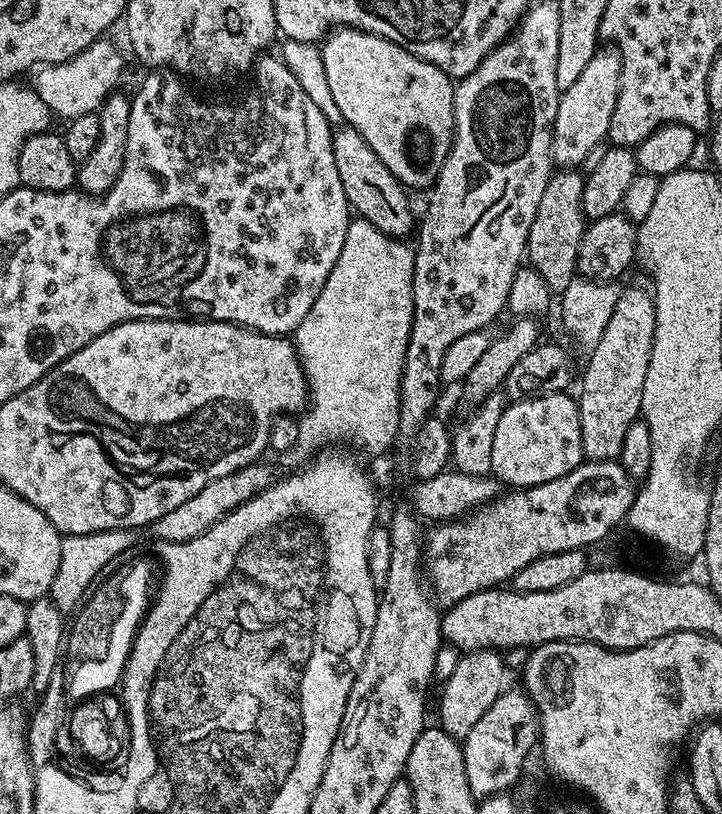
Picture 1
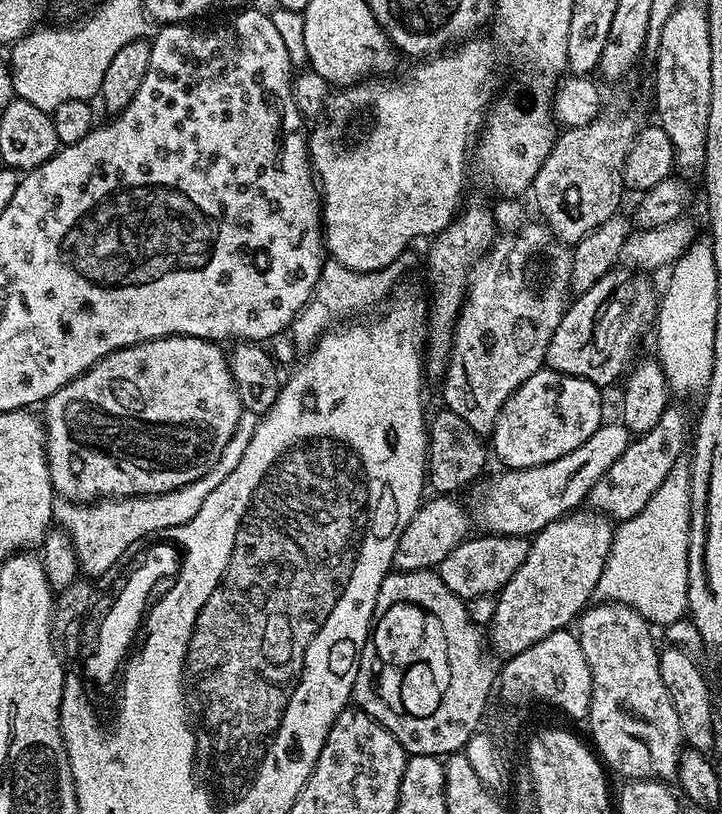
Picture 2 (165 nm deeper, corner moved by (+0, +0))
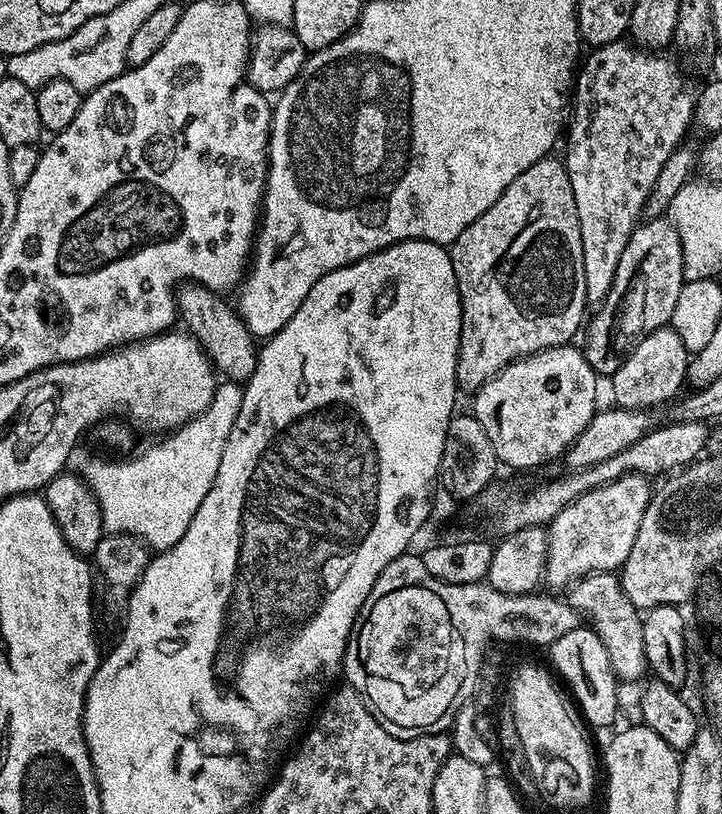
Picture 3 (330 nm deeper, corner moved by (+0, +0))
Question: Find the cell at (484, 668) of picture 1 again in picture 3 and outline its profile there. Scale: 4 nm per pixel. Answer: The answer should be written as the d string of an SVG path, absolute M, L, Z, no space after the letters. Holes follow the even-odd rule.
M623 476L582 494L552 519L546 528L548 556L543 572L549 589L564 590L592 572L615 573L623 568L626 558L630 558L634 538L638 538L642 514L646 514L646 506L652 501L654 488L648 484L647 476Z

